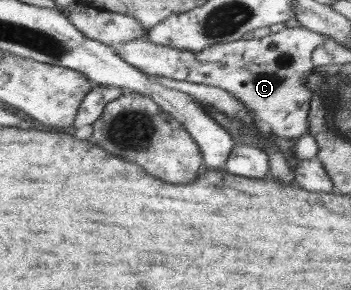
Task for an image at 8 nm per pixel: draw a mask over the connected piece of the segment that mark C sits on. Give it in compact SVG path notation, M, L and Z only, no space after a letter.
M286 26L261 39L223 42L210 45L202 52L191 52L155 43L143 36L121 44L118 55L146 74L223 88L242 101L254 115L255 122L263 125L272 136L299 138L306 132L313 97L306 86L306 77L314 68L311 54L326 40L327 36L303 26Z

